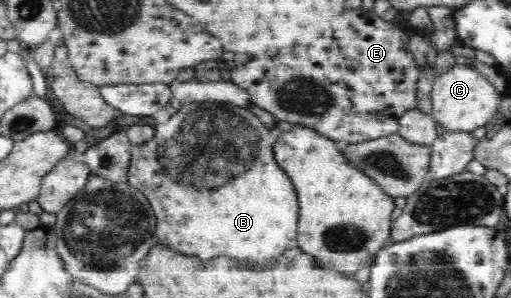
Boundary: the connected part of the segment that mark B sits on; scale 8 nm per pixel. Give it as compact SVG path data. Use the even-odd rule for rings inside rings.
M226 102L182 104L164 124L155 124L154 137L130 148L127 173L130 189L139 189L149 201L156 218L155 235L167 248L184 255L211 260L223 256L241 258L265 266L265 260L279 256L295 240L298 226L298 198L295 185L279 168L273 152L276 139L249 108ZM195 188L215 188L197 192Z

